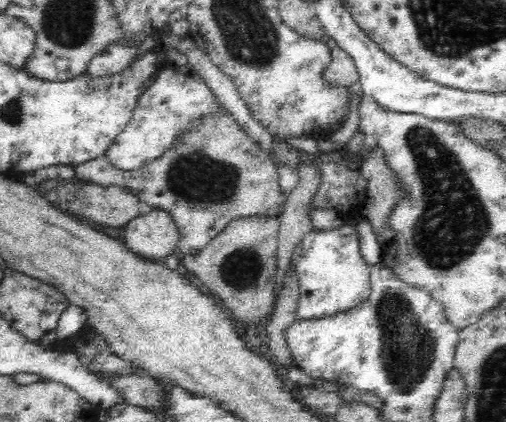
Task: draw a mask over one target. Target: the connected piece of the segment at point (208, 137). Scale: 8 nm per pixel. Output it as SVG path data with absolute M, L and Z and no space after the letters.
M229 111L215 117L203 113L172 148L139 169L122 171L103 155L76 165L74 170L78 180L103 187L127 187L149 207L171 214L179 232L180 255L198 252L232 220L248 216L278 218L287 197L280 190L272 158L247 136Z

